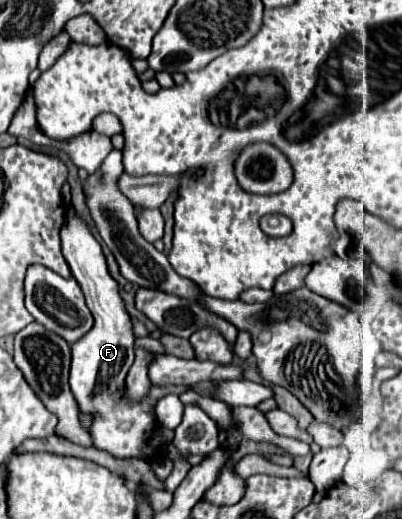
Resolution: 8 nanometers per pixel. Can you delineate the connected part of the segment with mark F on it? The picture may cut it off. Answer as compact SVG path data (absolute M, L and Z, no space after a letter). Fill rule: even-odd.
M72 205L68 207L66 219L60 227L60 245L62 245L62 255L68 261L74 279L80 283L82 293L86 297L86 305L88 305L92 317L94 317L94 327L90 329L90 333L86 333L86 337L82 337L80 341L76 341L72 345L72 365L70 365L70 379L68 379L70 389L74 393L82 413L90 413L94 417L92 423L90 423L90 429L88 429L88 433L92 437L92 447L100 449L100 451L106 451L116 459L132 459L132 457L144 459L144 461L160 459L160 457L164 457L164 451L150 445L150 439L156 431L156 415L154 415L156 403L162 397L166 397L168 393L182 395L186 391L190 391L190 387L186 387L186 385L164 385L164 387L152 385L150 393L140 401L132 401L132 399L126 397L126 375L128 375L128 369L134 361L134 339L136 339L134 331L132 331L132 321L130 321L130 315L126 311L124 299L120 295L118 283L112 279L112 275L108 271L108 265L106 265L100 243L94 239L88 223L78 217L78 213Z

